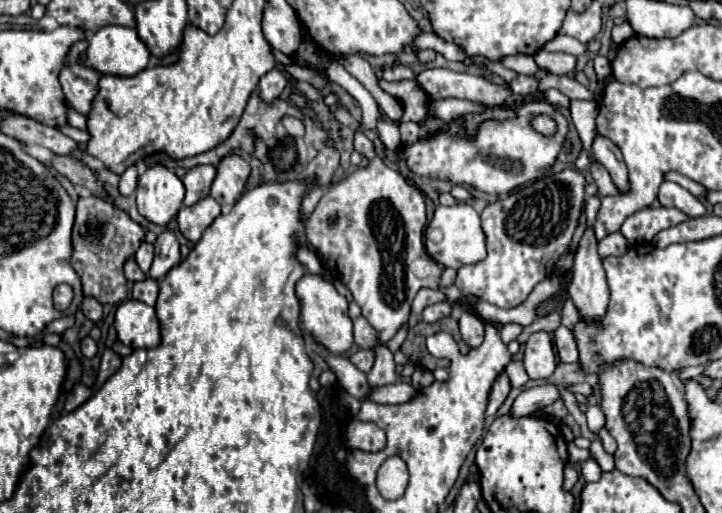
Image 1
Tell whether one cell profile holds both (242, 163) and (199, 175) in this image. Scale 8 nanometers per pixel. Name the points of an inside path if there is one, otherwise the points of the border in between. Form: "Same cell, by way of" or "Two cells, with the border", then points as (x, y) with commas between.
Two cells, with the border (209, 195), (210, 188), (214, 183), (214, 178), (216, 178), (217, 167)

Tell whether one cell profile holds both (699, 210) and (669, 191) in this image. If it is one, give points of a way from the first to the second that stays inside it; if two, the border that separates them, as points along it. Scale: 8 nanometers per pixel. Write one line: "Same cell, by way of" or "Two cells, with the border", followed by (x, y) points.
Same cell, by way of (693, 203)

